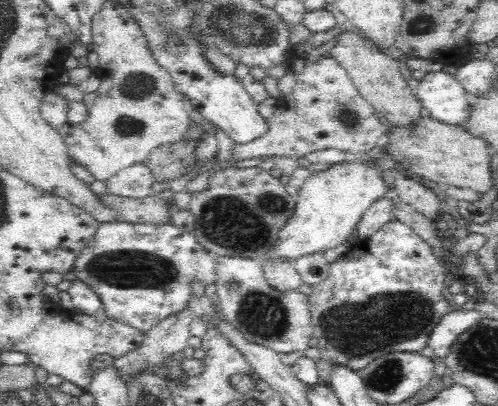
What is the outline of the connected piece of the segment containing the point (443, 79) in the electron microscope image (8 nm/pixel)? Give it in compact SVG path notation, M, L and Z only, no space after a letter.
M442 70L426 72L414 91L424 113L440 122L460 125L468 116L468 92L455 77Z

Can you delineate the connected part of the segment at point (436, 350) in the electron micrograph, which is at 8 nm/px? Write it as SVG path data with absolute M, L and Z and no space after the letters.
M458 310L451 311L436 324L430 332L430 336L426 339L426 348L432 352L431 359L438 362L443 359L449 348L452 346L454 339L466 328L470 328L472 324L476 324L482 318L480 312L474 310Z

